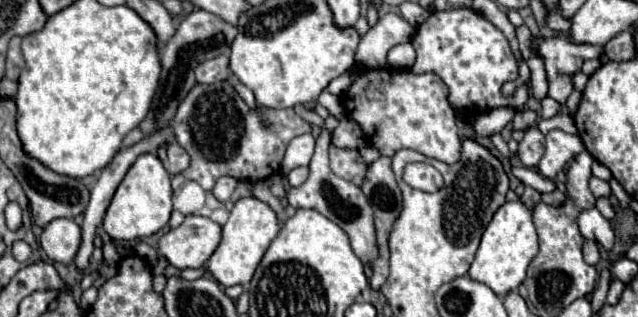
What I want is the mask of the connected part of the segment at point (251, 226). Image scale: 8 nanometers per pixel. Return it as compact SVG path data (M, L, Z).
M255 197L239 199L233 205L227 223L223 225L223 239L221 239L219 247L207 261L207 269L211 271L213 279L223 287L247 285L251 281L261 257L265 255L269 243L279 235L279 229L281 227L277 223L277 215L271 211L269 205L257 201Z

